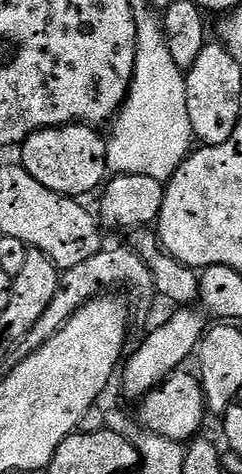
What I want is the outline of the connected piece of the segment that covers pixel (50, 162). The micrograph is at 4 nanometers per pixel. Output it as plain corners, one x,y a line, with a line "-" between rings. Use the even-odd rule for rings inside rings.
72,123
69,125
59,125
55,129
39,129
36,133
30,133
27,138
21,142
23,149
23,158
21,164
41,187
49,187
49,191
57,191
66,197
76,199
86,198
86,193
91,193
100,188
108,180
109,170
107,167
107,141
98,128
82,123

